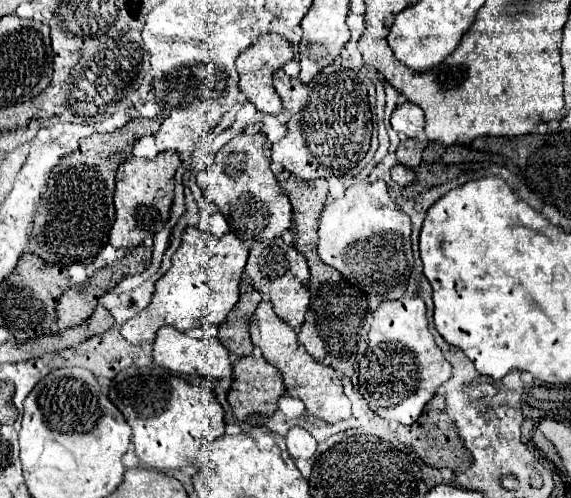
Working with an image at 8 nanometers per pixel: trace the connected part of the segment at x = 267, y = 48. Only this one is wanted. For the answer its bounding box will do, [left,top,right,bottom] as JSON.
[236,34,294,114]

